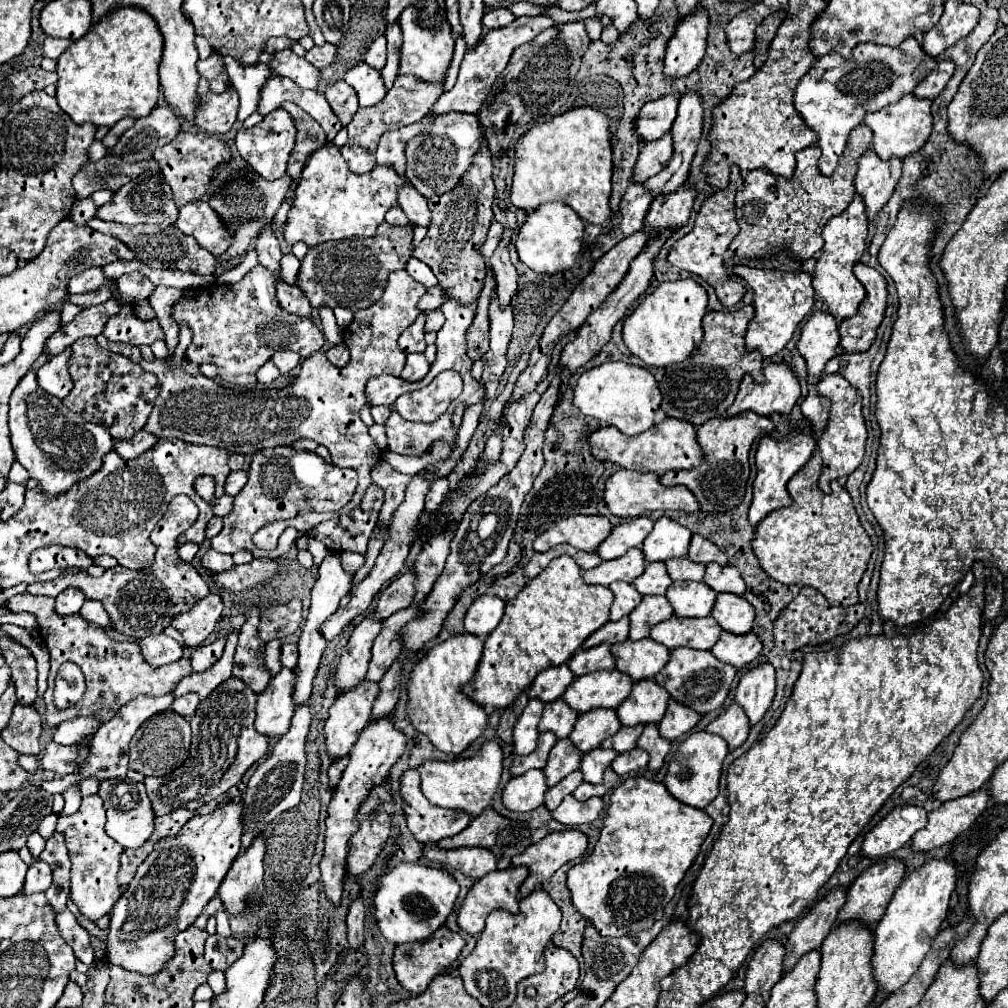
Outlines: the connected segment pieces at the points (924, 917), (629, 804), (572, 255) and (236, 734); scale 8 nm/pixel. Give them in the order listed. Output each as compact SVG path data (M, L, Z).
M931 859L897 887L885 915L873 929L873 955L871 967L877 987L885 993L893 993L903 987L909 977L921 965L925 953L931 947L933 937L939 931L949 907L949 897L955 889L955 865L949 859Z
M631 777L623 781L611 793L611 805L607 809L605 825L595 849L567 871L567 885L575 909L589 919L603 937L635 935L653 927L653 923L661 919L663 907L671 901L677 883L697 857L711 825L713 819L705 811L677 801L663 783L655 783L645 777Z
M561 201L539 205L539 209L529 211L527 221L523 223L517 235L517 253L519 259L537 273L559 273L569 271L583 251L583 231L585 225L581 217Z
M235 677L223 681L217 689L211 691L207 699L199 703L195 717L191 719L193 739L187 761L165 777L145 777L143 781L153 805L153 813L157 817L179 807L195 811L197 807L203 807L203 803L221 797L223 793L227 793L229 787L241 781L241 777L253 763L257 763L267 755L269 737L259 733L253 725L255 703L257 703L257 693Z

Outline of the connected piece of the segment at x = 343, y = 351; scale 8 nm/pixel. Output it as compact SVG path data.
M339 343L339 345L333 345L329 351L327 351L327 357L333 365L337 367L345 367L347 361L349 361L349 349L345 343Z

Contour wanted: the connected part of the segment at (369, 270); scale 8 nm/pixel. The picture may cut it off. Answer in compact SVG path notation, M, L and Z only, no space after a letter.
M381 223L373 237L351 237L343 241L325 241L311 247L301 261L297 275L297 287L307 295L313 309L345 307L353 313L373 305L387 283L387 277L395 269L405 269L411 257L411 239L413 229L393 227Z

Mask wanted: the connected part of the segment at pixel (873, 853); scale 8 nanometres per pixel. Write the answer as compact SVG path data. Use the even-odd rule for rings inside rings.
M898 806L883 817L867 835L861 853L869 859L881 859L901 849L919 829L927 825L927 811L920 806Z

